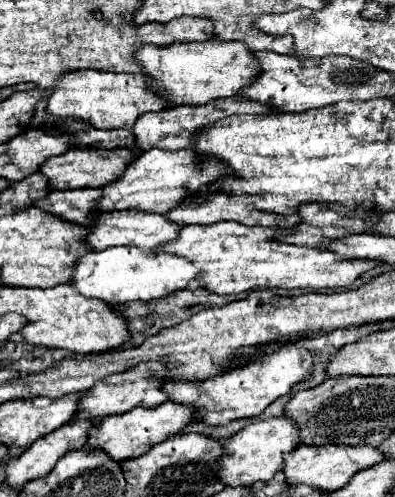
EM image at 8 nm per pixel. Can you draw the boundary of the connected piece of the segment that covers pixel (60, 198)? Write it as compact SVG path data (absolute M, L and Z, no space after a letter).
M72 189L72 191L50 191L46 199L36 201L34 207L46 209L66 221L84 225L88 215L100 215L92 203L96 203L96 195L100 189Z

